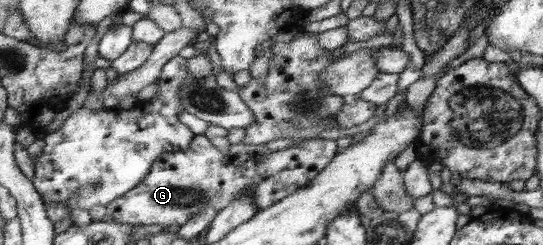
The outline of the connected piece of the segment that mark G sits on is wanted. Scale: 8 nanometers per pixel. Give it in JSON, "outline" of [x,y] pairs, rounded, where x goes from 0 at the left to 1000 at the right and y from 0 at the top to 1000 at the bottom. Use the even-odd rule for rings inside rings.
{"outline":[[[363,547],[343,616],[297,624],[265,739],[238,788],[210,812],[197,841],[197,873],[206,878],[206,894],[217,910],[300,927],[337,918],[379,841],[409,861],[438,792],[446,792],[446,776],[464,792],[473,853],[481,861],[567,759],[613,657],[622,616],[615,567],[567,563],[523,612],[495,616],[473,649],[433,665],[422,641],[413,653],[409,616],[401,616],[387,567],[376,547]]]}

